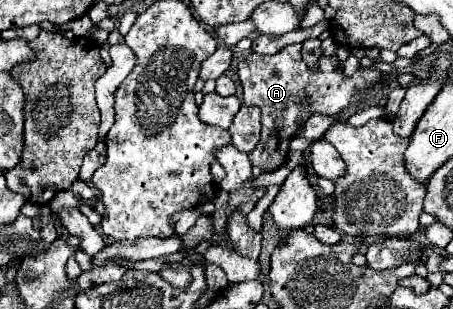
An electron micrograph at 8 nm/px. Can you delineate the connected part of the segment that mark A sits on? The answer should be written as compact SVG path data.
M301 43L287 45L277 55L259 55L249 53L239 61L239 79L243 85L243 103L255 105L261 109L263 129L261 139L249 159L261 171L277 171L285 165L289 153L289 141L299 131L299 123L307 121L311 115L337 115L343 111L357 93L369 93L375 83L383 81L383 75L373 69L359 69L353 77L343 77L343 71L337 69L339 59L327 57L321 59L321 71L309 71L301 59Z

